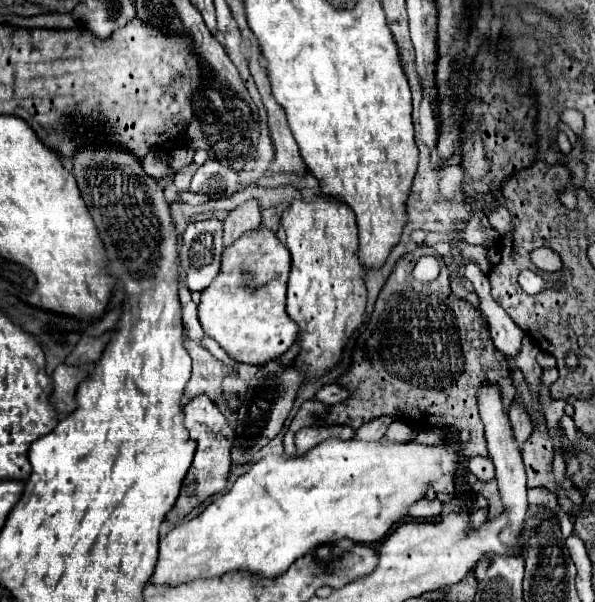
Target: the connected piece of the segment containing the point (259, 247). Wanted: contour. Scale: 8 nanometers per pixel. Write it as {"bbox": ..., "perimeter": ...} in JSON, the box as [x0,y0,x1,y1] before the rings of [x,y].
{"bbox":[198,230,298,366],"perimeter":[[[254,230],[250,234],[240,236],[230,248],[222,254],[222,266],[212,284],[202,292],[202,300],[198,304],[198,318],[204,332],[214,338],[226,354],[242,364],[262,366],[268,360],[280,358],[292,342],[298,338],[298,326],[286,314],[286,282],[290,272],[290,252],[276,238],[276,234],[268,230]]]}

